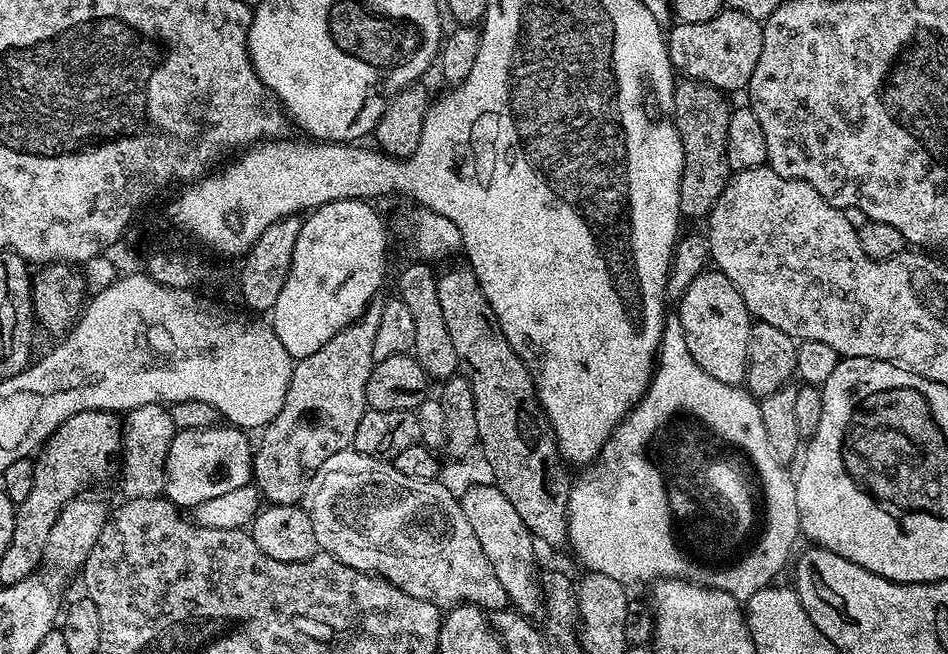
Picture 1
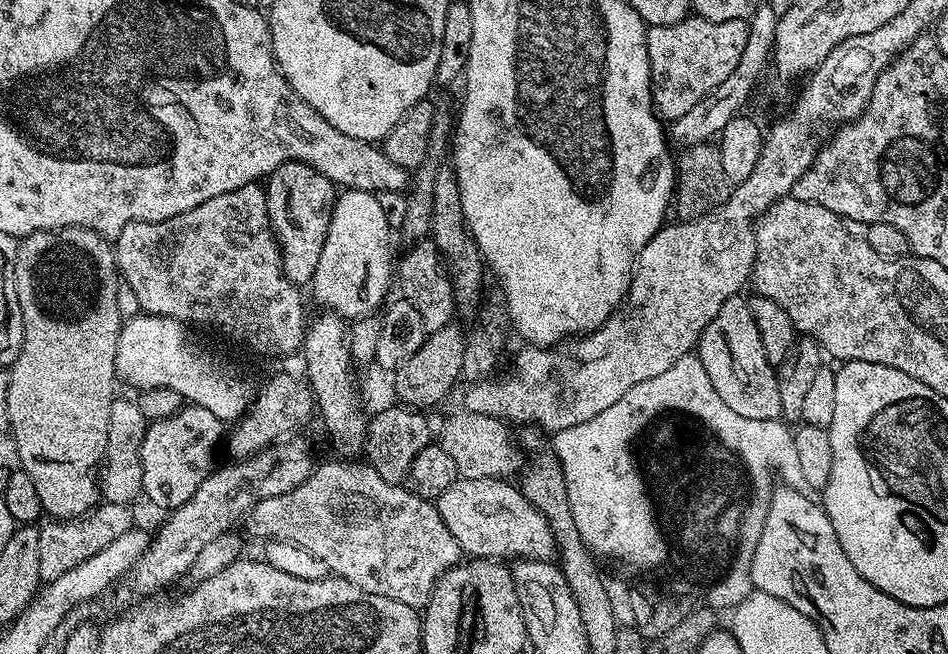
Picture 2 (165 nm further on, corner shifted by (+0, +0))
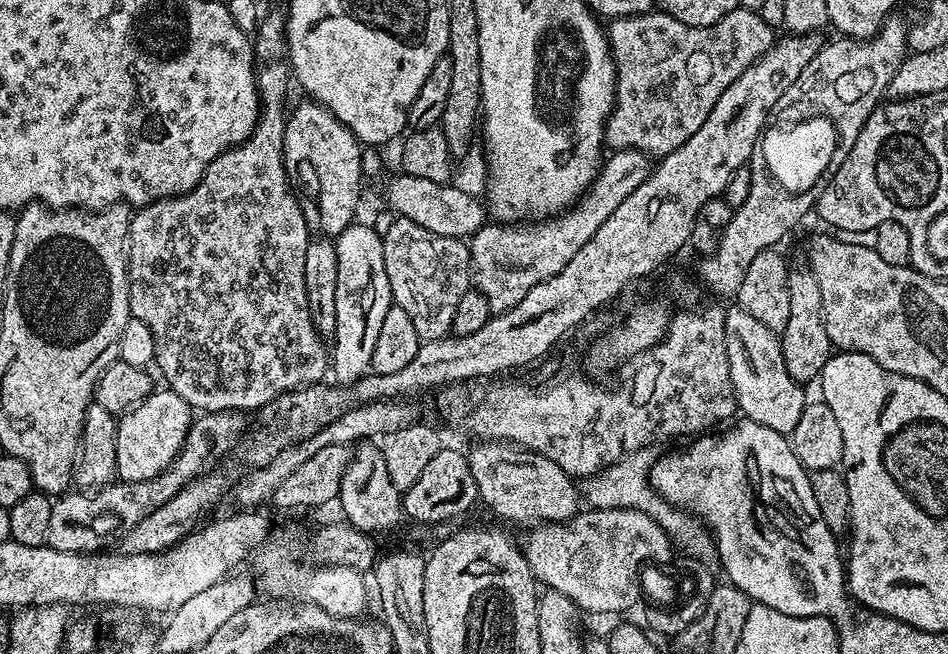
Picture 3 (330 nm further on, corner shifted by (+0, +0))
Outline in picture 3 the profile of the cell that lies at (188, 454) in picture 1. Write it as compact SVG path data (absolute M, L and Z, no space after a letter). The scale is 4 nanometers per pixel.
M164 386L161 389L161 392L160 389L153 390L139 406L119 417L116 425L116 475L123 482L142 482L162 474L184 449L186 434L194 419L194 409L182 402L182 398L178 398L171 388Z

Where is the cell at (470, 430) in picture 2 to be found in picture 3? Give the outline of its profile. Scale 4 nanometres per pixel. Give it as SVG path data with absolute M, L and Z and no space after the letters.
M486 440L475 446L473 452L467 453L470 474L474 474L479 499L488 503L490 511L523 526L563 524L576 515L582 496L577 481L567 476L562 466L542 454L505 444L503 440Z

